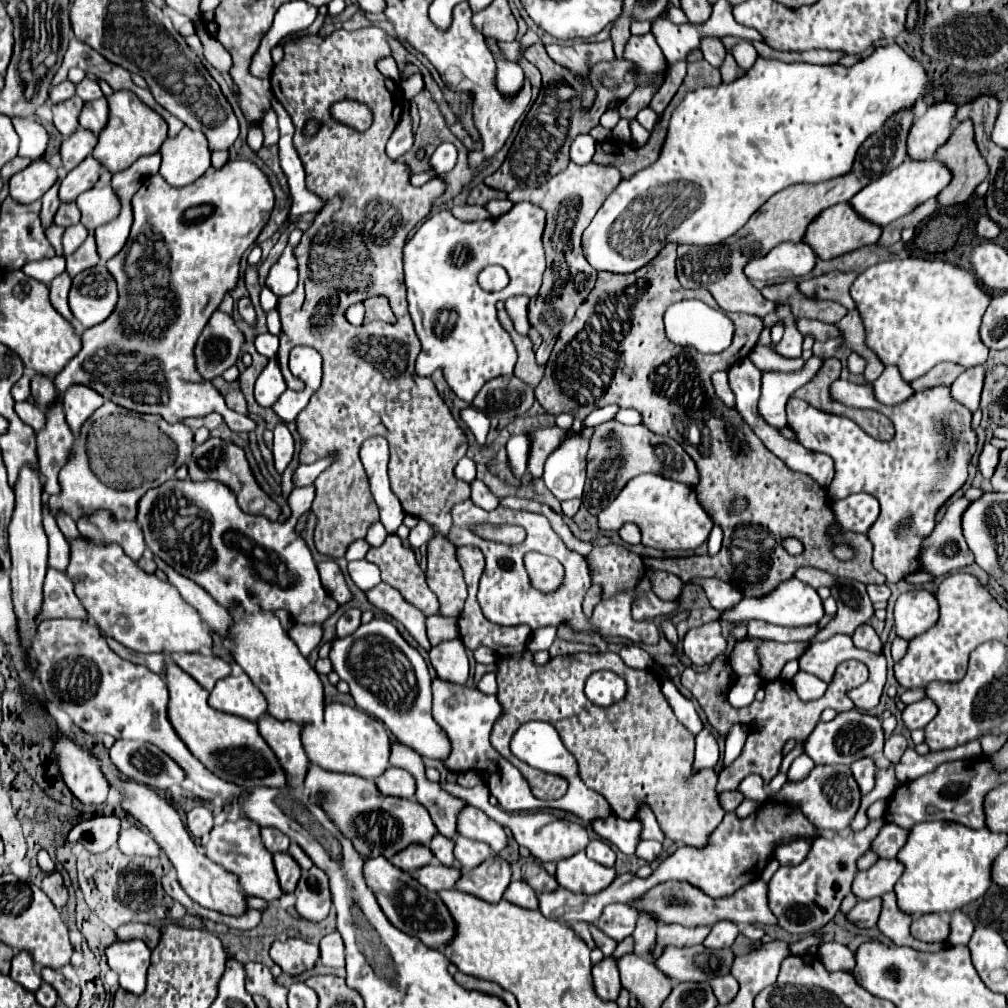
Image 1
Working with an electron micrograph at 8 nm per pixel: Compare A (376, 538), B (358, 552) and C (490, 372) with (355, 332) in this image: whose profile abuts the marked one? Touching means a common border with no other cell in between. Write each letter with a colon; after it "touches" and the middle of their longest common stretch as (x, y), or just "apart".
A: touches (368, 528)
B: touches (352, 543)
C: touches (414, 328)

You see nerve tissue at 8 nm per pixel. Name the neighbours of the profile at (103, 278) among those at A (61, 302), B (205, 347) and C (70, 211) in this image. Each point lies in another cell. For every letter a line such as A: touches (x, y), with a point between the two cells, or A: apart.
A: touches (68, 302)
B: apart
C: apart

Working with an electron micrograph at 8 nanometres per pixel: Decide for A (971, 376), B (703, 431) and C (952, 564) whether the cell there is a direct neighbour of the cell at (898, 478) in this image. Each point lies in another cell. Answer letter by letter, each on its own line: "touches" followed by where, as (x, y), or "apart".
A: touches (959, 401)
B: touches (872, 554)
C: touches (922, 547)

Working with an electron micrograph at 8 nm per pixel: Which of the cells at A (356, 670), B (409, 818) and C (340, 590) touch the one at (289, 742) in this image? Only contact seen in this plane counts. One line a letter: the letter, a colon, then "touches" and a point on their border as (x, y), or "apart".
A: apart
B: touches (305, 773)
C: apart

